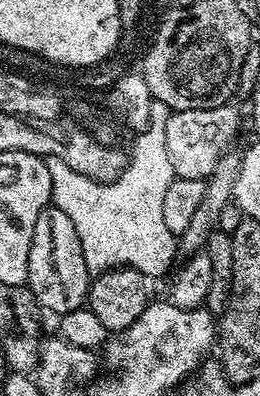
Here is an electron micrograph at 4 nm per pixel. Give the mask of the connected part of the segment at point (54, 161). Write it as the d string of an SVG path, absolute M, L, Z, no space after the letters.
M152 100L149 110L151 124L144 132L140 132L134 137L135 145L132 146L131 152L129 151L127 166L116 180L104 182L85 178L85 174L77 174L77 170L73 170L65 162L61 162L61 158L46 157L51 179L51 204L65 210L65 214L69 214L73 226L77 226L77 238L81 238L85 266L93 274L107 272L111 268L135 268L143 276L154 278L154 276L163 275L166 277L172 271L171 259L177 256L177 238L173 234L169 234L161 214L165 190L169 190L171 183L176 180L165 144L165 124L168 115L169 110L165 106L165 102Z

